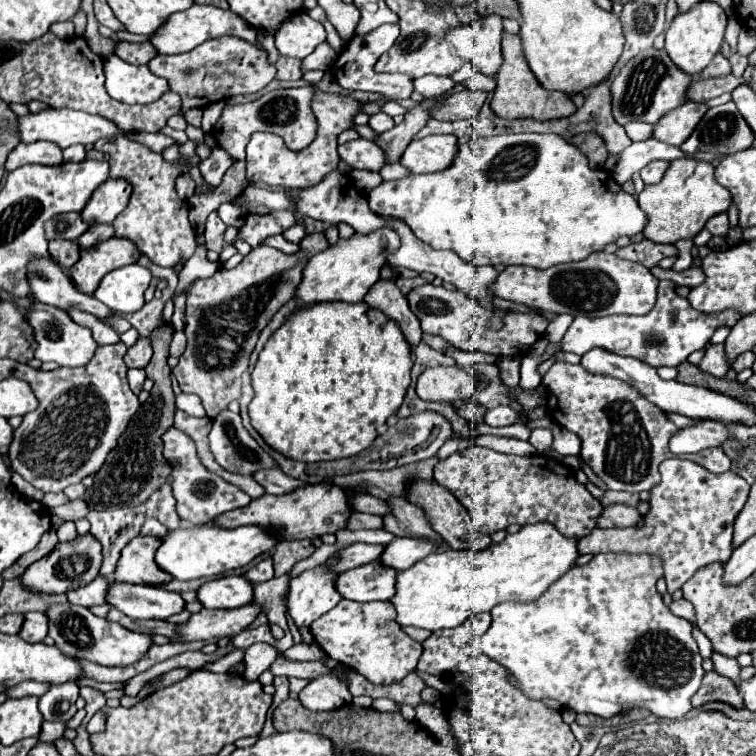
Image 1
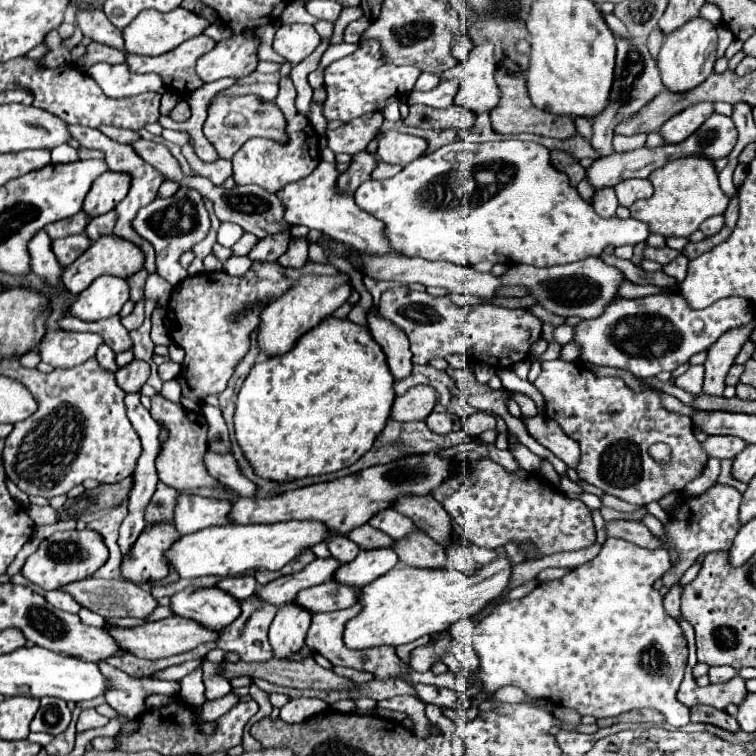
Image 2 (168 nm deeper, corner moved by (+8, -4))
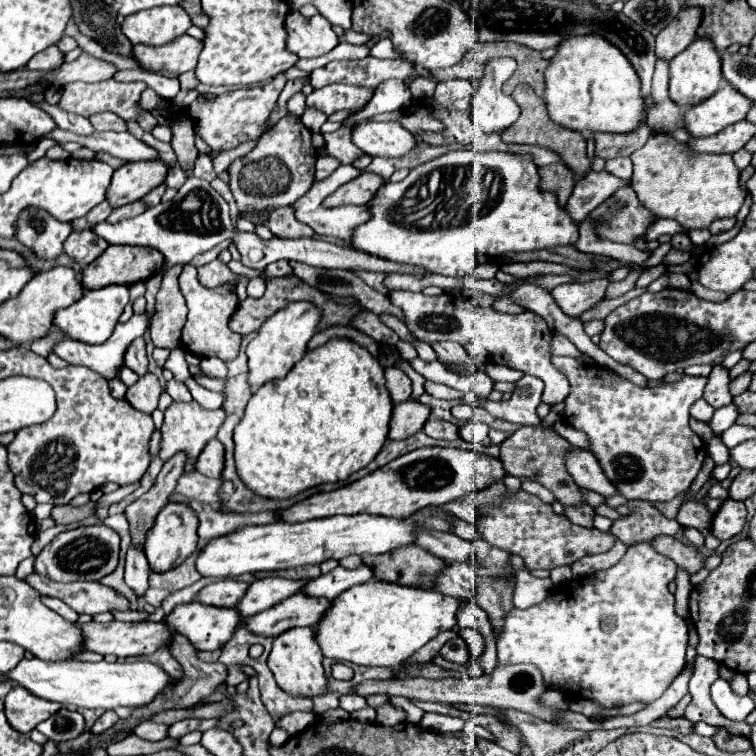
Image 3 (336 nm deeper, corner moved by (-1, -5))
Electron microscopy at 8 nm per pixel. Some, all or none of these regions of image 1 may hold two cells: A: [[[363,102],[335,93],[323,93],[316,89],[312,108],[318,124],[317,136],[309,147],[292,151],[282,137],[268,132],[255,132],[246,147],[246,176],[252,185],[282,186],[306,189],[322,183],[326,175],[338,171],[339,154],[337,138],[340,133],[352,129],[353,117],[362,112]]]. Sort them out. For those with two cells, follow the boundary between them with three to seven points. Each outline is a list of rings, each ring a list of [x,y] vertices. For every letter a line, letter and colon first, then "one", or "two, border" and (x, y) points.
A: one

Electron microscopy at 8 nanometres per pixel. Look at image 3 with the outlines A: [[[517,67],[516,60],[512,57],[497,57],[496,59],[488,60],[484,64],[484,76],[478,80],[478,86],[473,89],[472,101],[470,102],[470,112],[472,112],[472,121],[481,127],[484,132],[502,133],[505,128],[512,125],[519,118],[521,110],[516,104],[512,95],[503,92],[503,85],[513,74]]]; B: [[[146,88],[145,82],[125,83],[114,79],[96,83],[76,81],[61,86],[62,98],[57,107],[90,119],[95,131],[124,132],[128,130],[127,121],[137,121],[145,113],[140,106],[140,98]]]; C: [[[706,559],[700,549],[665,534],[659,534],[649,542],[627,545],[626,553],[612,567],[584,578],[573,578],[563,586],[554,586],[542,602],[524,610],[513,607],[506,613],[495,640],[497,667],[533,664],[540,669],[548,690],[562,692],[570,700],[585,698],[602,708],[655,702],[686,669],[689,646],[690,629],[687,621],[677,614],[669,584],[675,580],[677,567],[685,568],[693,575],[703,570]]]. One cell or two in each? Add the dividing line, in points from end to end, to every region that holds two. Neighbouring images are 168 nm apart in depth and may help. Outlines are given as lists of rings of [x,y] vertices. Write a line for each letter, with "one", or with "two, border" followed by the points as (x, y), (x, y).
A: one
B: two, border (90, 118), (99, 111), (112, 111), (126, 121)
C: two, border (649, 542), (657, 553), (661, 553), (671, 559), (677, 566)

